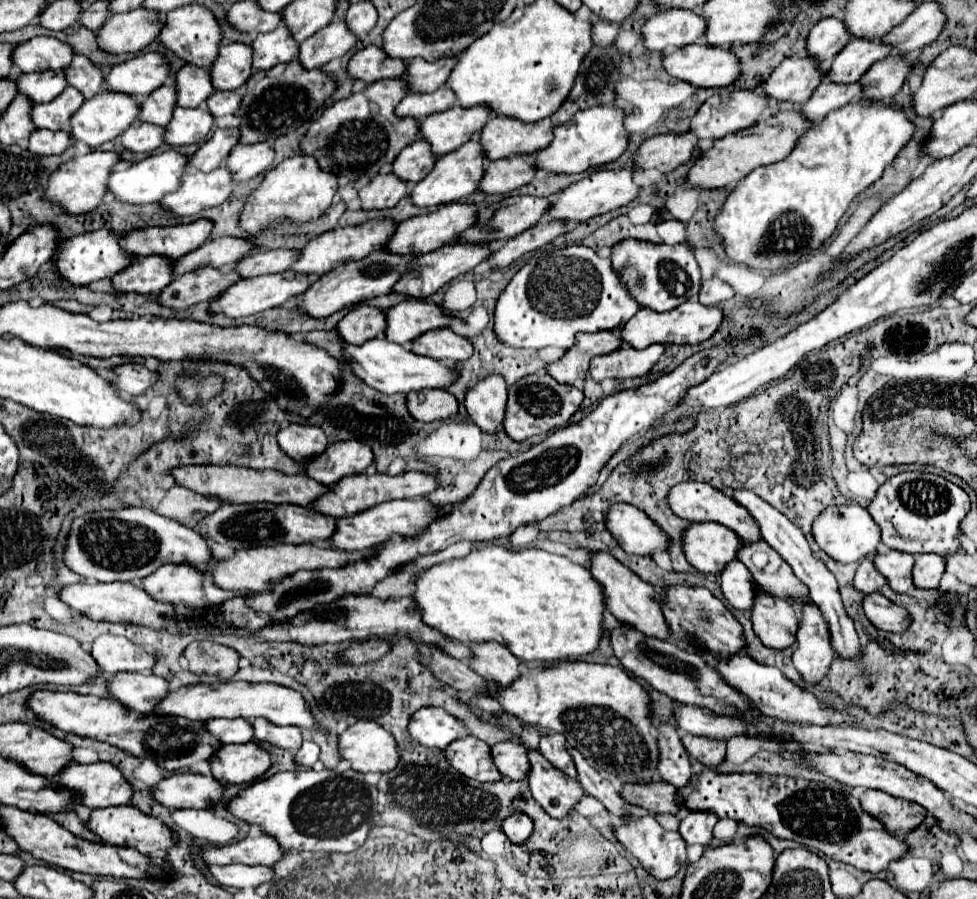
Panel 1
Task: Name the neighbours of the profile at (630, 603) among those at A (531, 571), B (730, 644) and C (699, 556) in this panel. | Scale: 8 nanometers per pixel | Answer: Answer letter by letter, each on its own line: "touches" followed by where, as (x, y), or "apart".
A: touches (599, 585)
B: touches (663, 615)
C: apart

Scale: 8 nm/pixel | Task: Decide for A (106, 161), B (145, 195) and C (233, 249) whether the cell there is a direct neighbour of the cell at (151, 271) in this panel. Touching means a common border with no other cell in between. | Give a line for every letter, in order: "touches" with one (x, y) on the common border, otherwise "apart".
A: apart
B: apart
C: touches (173, 268)

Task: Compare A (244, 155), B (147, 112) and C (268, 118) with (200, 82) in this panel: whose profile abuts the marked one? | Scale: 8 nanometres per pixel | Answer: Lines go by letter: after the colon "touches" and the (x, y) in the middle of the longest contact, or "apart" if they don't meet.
A: apart
B: touches (177, 95)
C: apart

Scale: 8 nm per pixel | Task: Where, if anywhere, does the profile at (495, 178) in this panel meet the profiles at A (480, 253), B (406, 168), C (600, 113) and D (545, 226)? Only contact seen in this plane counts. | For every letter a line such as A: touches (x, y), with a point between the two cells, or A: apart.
A: apart
B: apart
C: touches (535, 163)
D: apart

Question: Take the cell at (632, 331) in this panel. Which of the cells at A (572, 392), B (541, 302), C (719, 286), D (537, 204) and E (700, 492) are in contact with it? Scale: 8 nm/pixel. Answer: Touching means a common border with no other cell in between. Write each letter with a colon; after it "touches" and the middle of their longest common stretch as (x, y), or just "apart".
A: apart
B: touches (630, 319)
C: touches (706, 305)
D: apart
E: apart

